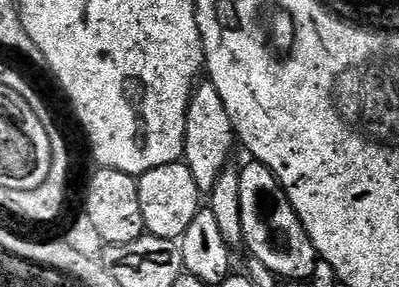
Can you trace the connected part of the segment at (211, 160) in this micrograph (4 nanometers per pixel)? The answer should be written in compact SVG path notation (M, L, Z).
M208 80L203 81L190 96L182 153L188 172L192 172L192 180L196 180L199 191L210 191L220 178L220 172L224 172L231 165L230 153L233 152L234 146L236 150L228 108L224 108L224 100L220 100L220 92L216 92L213 84Z

